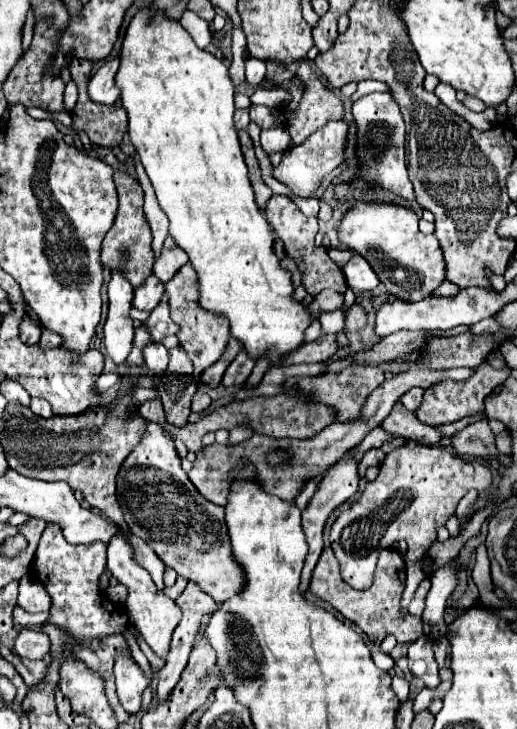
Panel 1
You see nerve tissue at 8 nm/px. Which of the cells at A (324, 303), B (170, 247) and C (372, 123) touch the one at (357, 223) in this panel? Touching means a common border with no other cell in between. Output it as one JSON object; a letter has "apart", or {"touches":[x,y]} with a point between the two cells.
{"A":"apart","B":"apart","C":{"touches":[364,201]}}

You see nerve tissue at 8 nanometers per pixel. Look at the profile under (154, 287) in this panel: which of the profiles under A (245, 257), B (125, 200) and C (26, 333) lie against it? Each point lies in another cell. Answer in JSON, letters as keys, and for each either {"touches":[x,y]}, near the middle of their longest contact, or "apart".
{"A":"apart","B":{"touches":[143,280]},"C":"apart"}

